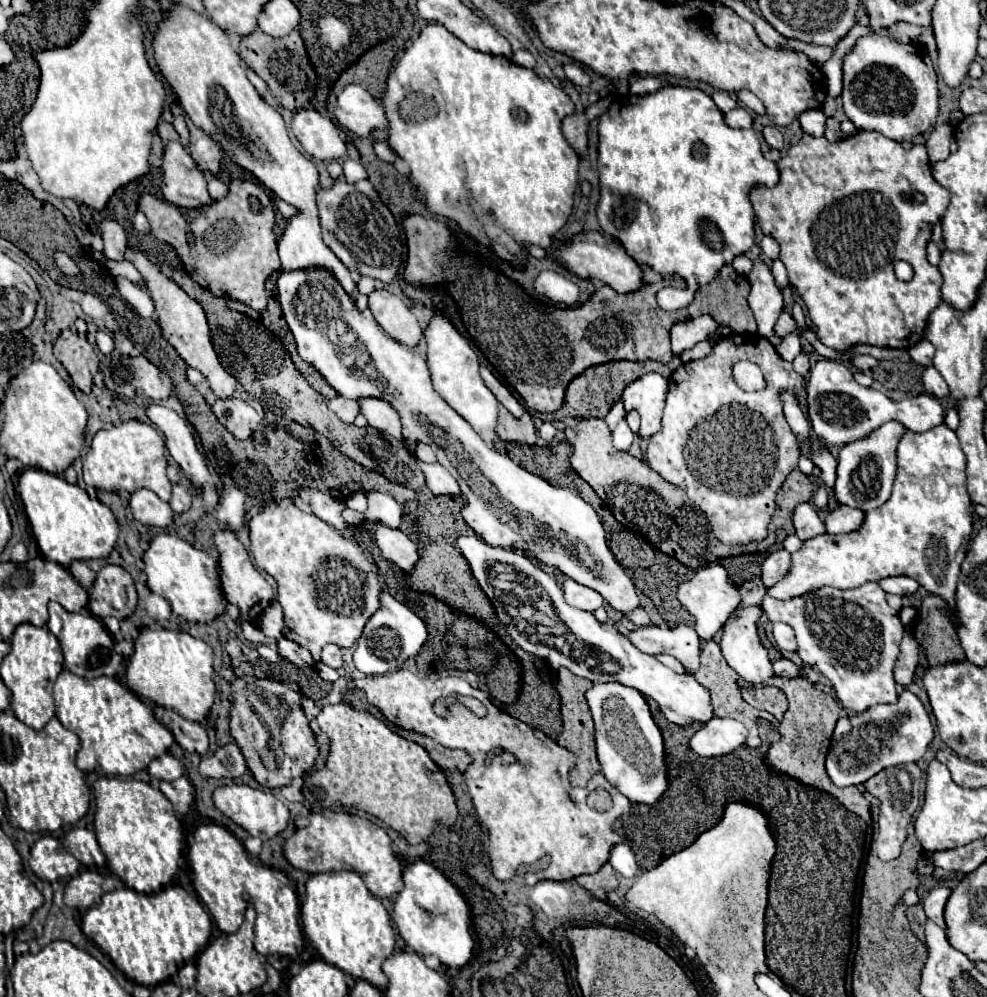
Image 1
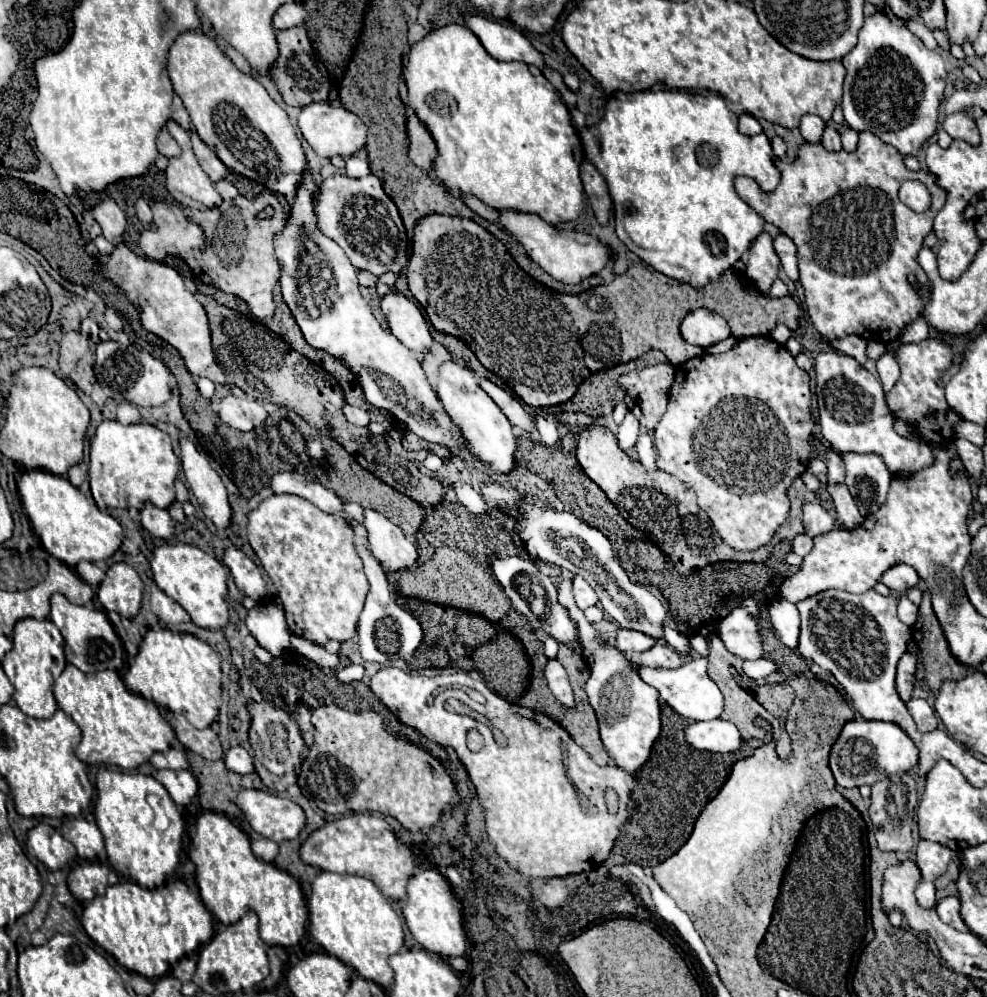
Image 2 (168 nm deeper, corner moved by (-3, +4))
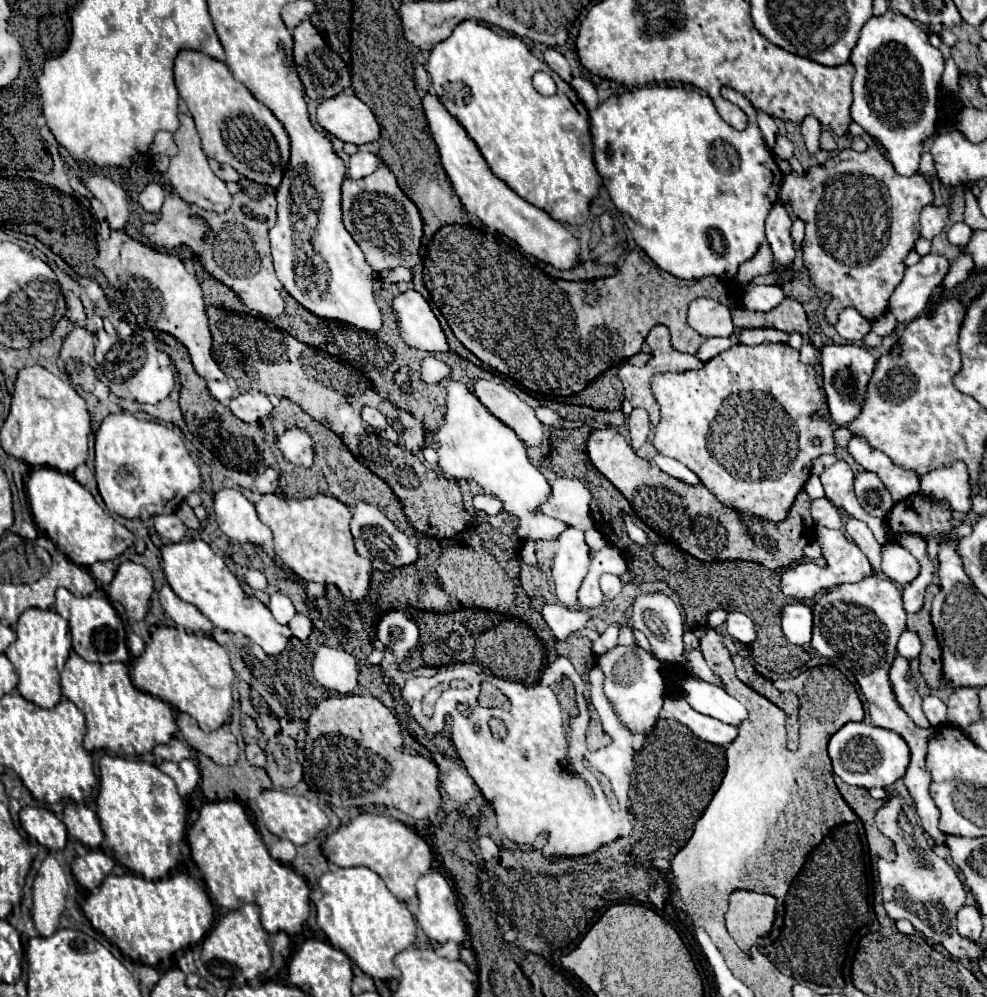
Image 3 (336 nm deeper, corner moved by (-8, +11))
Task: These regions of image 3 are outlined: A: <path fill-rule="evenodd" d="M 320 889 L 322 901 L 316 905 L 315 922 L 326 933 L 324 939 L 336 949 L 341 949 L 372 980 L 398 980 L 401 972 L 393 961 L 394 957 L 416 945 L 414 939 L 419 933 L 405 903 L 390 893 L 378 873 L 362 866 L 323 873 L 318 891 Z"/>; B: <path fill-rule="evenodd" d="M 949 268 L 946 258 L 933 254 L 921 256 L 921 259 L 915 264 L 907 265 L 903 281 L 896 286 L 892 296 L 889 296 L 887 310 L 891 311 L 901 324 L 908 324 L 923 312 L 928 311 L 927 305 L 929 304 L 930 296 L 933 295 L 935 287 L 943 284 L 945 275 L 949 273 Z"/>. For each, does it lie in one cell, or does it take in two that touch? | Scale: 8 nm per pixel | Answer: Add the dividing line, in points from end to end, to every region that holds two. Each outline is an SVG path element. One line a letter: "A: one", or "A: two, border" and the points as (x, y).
A: one
B: one

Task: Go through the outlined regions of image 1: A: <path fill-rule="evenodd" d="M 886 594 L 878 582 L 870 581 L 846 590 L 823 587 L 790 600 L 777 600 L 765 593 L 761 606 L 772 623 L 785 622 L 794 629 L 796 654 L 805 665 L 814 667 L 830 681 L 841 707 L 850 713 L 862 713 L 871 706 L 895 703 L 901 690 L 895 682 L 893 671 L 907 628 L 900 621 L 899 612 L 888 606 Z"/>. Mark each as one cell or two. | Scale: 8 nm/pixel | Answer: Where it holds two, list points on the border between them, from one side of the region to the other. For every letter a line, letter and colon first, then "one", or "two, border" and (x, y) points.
A: one

